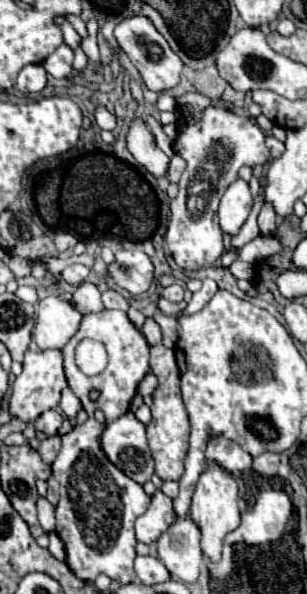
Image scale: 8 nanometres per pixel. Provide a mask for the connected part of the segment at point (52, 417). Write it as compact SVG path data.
M51 409L51 411L45 411L43 415L39 415L39 419L35 421L35 429L45 433L47 437L49 435L57 435L59 427L63 425L63 417L57 409Z

